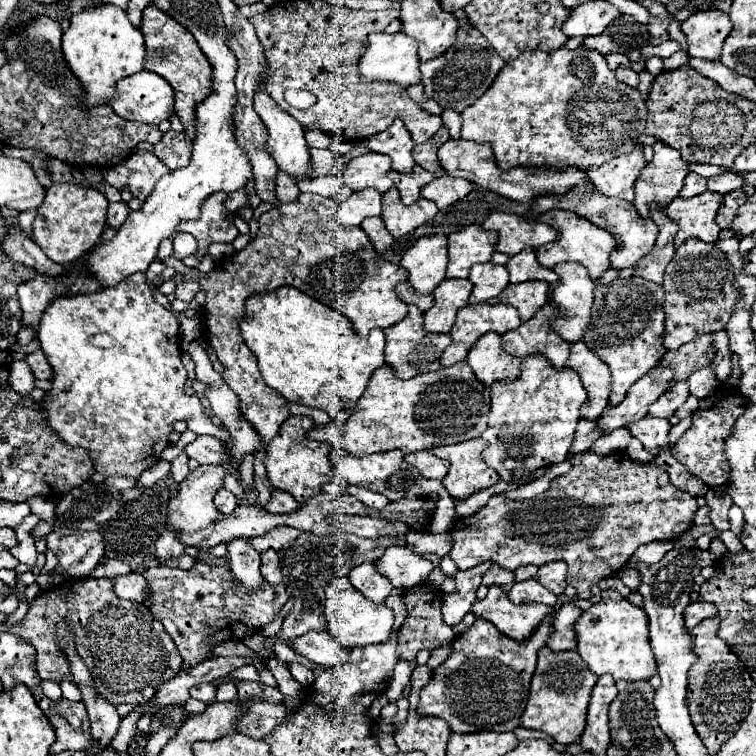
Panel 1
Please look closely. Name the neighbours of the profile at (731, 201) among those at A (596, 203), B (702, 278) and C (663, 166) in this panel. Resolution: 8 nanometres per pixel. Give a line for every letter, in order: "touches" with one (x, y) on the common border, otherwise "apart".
A: apart
B: apart
C: apart

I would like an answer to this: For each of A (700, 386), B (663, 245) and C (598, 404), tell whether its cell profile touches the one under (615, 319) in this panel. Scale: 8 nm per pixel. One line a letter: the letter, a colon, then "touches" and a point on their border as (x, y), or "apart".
A: apart
B: touches (640, 277)
C: touches (604, 363)

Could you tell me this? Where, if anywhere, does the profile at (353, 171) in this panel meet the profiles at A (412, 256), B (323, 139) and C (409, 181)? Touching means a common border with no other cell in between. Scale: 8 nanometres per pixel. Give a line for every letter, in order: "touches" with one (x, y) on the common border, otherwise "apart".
A: apart
B: apart
C: touches (390, 178)

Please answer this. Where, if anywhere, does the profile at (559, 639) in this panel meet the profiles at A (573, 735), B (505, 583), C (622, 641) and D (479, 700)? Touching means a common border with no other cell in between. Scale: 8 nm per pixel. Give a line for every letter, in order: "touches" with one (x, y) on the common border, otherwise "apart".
A: touches (558, 651)
B: apart
C: touches (574, 630)
D: touches (549, 629)

